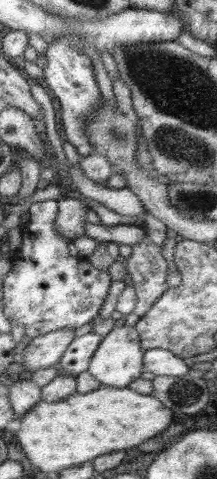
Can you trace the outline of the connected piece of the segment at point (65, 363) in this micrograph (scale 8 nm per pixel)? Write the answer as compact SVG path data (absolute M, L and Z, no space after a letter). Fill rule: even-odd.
M90 331L79 337L74 337L60 357L58 366L65 370L65 373L77 375L88 369L89 361L97 345L101 343L101 335Z

